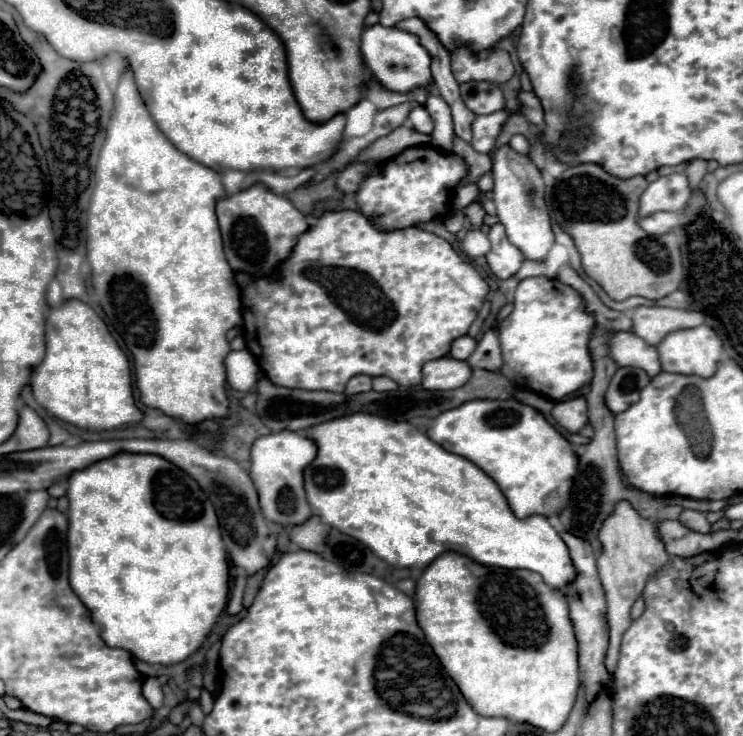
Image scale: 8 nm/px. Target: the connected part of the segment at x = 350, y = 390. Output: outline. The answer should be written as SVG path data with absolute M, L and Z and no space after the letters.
M354 376L346 384L346 394L360 394L360 392L368 392L368 390L372 390L372 378L370 376Z

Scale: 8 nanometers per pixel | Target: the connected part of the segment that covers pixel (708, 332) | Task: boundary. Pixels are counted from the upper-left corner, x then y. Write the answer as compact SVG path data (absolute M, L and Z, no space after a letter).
M702 324L668 334L658 344L658 354L664 372L708 378L716 372L718 360L722 358L722 346L718 334L710 326Z

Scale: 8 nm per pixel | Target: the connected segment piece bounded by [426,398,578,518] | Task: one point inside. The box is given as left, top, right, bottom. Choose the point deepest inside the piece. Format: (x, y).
(534, 466)

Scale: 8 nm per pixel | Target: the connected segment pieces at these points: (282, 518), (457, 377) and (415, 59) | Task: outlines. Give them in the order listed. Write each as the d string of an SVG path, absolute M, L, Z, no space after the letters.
M280 430L280 434L260 436L250 452L252 468L250 478L260 496L260 508L264 516L280 526L302 524L310 518L312 510L304 492L304 468L316 458L316 442L294 430Z
M444 356L424 364L422 386L426 390L454 390L464 386L470 376L472 368L468 366L468 362Z
M380 24L366 26L362 32L360 52L364 56L364 64L370 70L372 80L378 82L380 86L384 86L386 90L400 92L400 94L414 92L416 88L434 90L434 78L432 78L432 70L430 70L432 56L428 54L428 50L424 50L424 46L420 44L420 38L416 38L416 34L400 30L396 26L392 26L392 28L386 28Z

